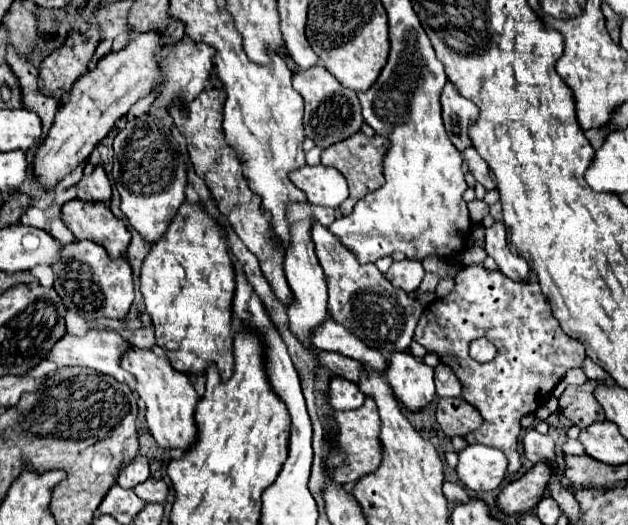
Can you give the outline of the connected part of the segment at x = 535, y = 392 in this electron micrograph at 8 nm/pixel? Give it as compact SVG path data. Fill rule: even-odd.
M482 264L464 266L454 290L424 310L414 340L428 352L436 352L458 374L464 384L464 400L474 404L484 418L484 424L466 440L502 450L508 458L508 476L522 468L518 452L522 416L544 406L564 374L586 360L582 342L562 332L538 282L512 282L498 270L488 272ZM476 338L486 338L496 346L498 354L492 362L480 364L470 358L468 346Z

